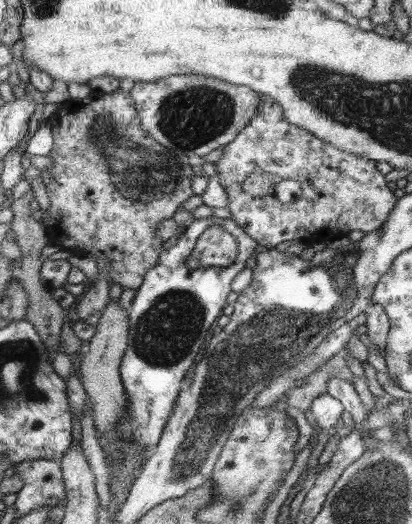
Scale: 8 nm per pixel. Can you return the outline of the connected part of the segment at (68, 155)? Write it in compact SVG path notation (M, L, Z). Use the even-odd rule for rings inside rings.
M117 89L113 93L102 93L98 90L92 90L92 94L84 100L67 100L59 106L58 110L54 112L53 115L49 117L49 124L52 128L52 135L54 136L54 147L52 151L48 154L49 158L53 159L53 165L47 167L44 170L36 169L34 166L28 164L25 165L24 176L30 182L33 180L42 181L42 172L49 171L54 176L54 182L45 184L48 192L48 196L51 201L51 207L45 215L45 227L52 237L52 242L59 244L65 244L65 236L71 234L71 240L75 240L75 246L81 248L87 256L92 258L100 258L100 256L106 256L110 258L110 269L107 273L107 278L112 284L120 284L124 289L131 288L137 290L143 282L144 276L147 271L153 268L157 261L159 260L159 255L163 252L163 240L157 235L156 228L158 224L161 224L162 220L167 220L168 218L175 218L176 212L183 209L183 203L191 196L194 195L193 189L191 189L191 178L193 178L193 167L189 165L189 157L180 153L179 151L172 151L165 148L162 144L159 144L152 136L148 135L148 132L142 129L139 112L135 109L135 104L133 98L129 93ZM135 182L163 182L165 186L157 186L157 188L163 188L163 194L157 198L157 200L141 200L141 198L135 198L135 190L133 190L133 184Z

